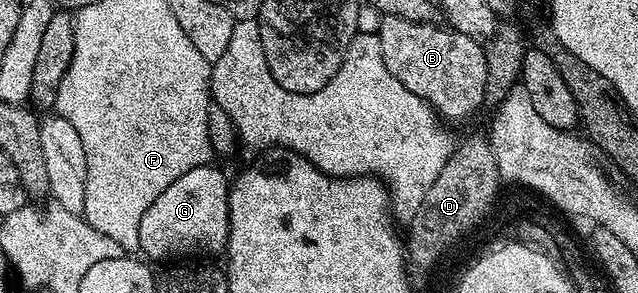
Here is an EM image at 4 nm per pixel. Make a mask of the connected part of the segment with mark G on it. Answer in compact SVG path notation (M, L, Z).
M209 165L187 171L143 213L139 223L138 250L143 251L148 260L224 250L229 237L230 184L228 176L219 171L209 175L209 171Z

